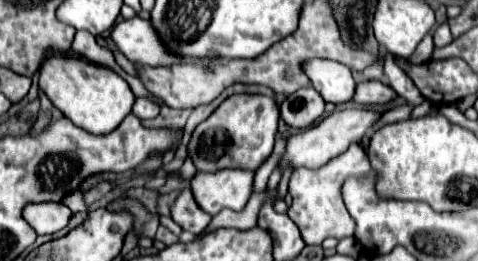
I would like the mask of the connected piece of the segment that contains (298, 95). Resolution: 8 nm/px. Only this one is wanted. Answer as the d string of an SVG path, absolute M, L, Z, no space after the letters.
M300 88L280 104L282 120L294 128L312 126L324 112L324 98L312 88Z

